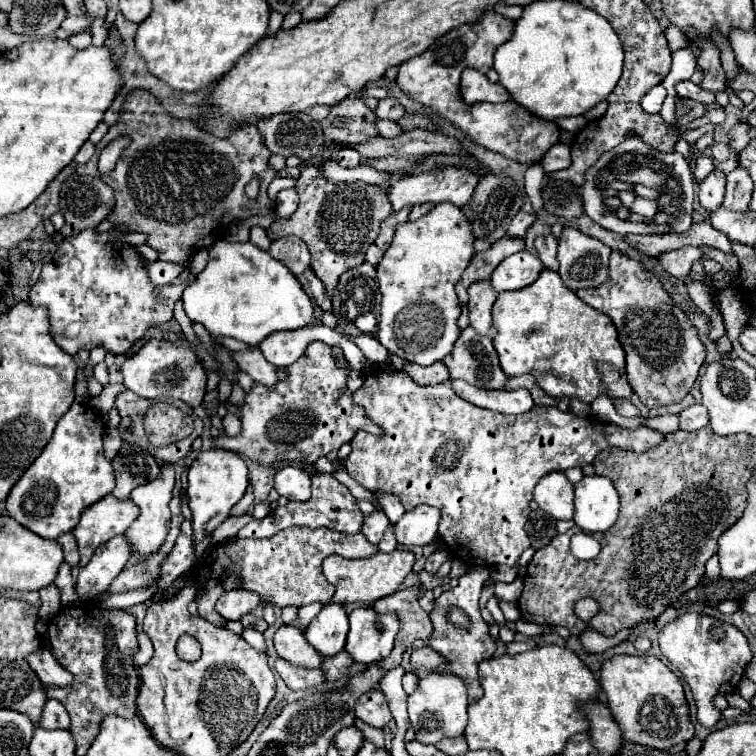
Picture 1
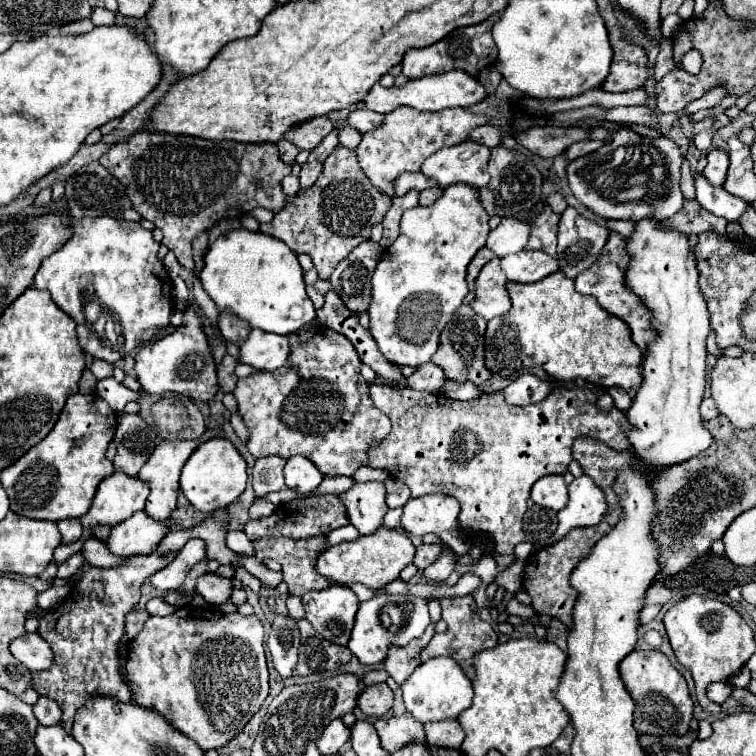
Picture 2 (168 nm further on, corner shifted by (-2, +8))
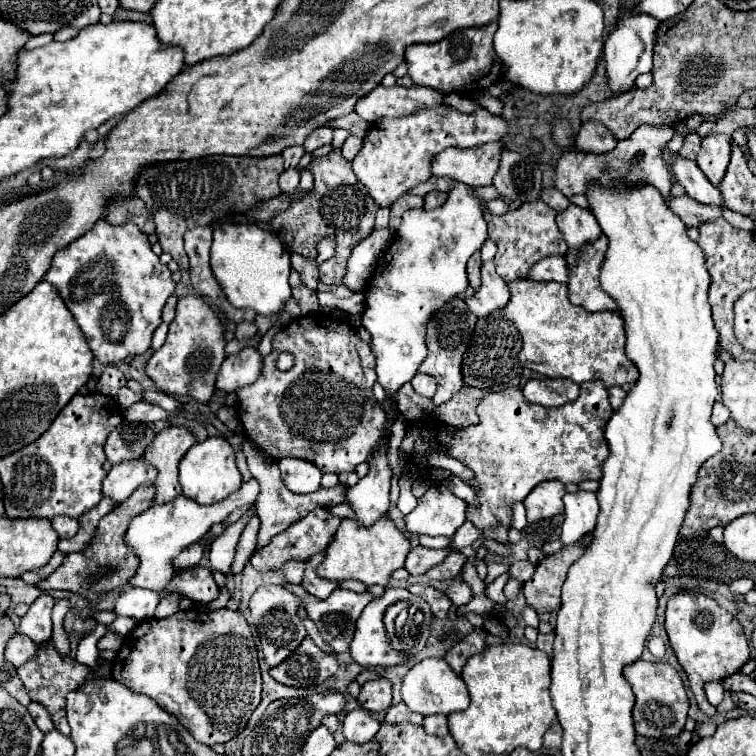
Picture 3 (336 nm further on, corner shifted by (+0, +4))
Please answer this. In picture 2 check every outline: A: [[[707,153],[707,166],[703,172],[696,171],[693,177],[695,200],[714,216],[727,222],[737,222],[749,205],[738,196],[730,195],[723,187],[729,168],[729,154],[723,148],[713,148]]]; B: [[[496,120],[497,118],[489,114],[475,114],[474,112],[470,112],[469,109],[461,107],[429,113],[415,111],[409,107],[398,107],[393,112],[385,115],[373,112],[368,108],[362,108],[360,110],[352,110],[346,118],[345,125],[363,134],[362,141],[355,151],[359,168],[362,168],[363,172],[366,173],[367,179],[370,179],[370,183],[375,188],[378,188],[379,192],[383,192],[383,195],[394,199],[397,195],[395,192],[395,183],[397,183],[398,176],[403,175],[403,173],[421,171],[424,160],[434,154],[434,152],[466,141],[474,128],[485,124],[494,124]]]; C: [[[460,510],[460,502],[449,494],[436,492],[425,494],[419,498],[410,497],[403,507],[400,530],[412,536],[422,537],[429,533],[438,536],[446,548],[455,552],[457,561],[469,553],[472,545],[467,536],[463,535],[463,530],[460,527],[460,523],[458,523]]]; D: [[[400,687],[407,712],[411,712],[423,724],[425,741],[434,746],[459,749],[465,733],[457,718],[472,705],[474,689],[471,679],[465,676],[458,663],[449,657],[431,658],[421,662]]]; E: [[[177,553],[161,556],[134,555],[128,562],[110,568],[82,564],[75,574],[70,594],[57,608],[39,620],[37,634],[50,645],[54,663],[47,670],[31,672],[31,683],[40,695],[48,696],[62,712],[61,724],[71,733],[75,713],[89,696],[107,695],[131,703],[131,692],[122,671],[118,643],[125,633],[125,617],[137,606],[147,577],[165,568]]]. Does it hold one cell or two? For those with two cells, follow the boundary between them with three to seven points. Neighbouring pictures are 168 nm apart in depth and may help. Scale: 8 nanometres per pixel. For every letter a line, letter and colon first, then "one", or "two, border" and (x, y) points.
A: two, border (701, 172), (713, 185), (722, 186)
B: two, border (384, 115), (383, 120), (374, 129), (367, 131), (363, 135)
C: one
D: two, border (456, 719), (439, 719), (437, 721), (426, 721), (423, 724)
E: one

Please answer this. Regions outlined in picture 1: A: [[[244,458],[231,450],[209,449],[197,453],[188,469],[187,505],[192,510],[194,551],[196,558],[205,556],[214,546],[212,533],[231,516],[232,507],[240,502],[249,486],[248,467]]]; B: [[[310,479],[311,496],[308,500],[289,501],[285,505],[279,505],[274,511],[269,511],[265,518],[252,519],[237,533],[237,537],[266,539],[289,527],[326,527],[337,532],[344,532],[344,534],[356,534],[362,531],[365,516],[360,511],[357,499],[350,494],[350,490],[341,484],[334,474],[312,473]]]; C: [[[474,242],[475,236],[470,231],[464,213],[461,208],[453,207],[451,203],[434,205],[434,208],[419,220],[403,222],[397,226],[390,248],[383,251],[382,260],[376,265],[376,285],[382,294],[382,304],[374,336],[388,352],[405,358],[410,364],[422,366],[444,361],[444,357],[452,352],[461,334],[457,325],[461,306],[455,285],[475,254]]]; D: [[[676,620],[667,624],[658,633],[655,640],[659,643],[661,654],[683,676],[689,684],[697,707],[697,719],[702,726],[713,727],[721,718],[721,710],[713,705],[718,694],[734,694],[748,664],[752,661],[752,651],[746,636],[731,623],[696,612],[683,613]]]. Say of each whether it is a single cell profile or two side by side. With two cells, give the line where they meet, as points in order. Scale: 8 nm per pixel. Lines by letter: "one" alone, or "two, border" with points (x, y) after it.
A: one
B: one
C: one
D: one

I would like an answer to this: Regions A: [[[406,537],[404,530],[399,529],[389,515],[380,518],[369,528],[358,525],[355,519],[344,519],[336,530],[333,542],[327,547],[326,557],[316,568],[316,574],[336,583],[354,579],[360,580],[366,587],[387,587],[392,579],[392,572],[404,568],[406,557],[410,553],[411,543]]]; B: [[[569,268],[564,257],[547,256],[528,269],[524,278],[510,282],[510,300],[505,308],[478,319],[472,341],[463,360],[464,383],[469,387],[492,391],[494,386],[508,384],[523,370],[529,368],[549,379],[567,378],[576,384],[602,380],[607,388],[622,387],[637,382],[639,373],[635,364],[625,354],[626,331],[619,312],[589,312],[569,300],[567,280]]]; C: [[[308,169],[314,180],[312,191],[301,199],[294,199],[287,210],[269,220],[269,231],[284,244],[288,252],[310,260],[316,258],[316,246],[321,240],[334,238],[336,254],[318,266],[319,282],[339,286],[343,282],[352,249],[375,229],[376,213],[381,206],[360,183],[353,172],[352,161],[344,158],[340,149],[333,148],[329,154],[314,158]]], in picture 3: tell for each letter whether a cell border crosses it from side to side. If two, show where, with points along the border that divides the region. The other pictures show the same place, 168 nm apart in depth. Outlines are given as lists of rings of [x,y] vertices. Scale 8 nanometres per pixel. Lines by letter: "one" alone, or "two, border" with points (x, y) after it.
A: one
B: two, border (524, 278), (536, 281), (549, 280), (566, 283)
C: one

